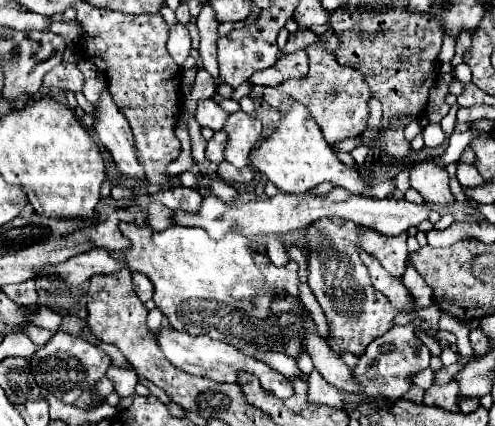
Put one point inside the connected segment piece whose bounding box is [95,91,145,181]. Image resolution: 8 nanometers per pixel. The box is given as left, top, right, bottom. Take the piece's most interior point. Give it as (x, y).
(111, 127)

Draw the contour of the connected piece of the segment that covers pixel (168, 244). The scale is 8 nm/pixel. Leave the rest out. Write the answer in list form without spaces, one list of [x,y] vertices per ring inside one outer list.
[[[123,223],[123,235],[133,241],[129,251],[121,253],[121,259],[127,261],[127,267],[131,271],[141,271],[149,275],[155,293],[153,301],[157,309],[163,311],[163,315],[169,319],[169,325],[177,331],[185,331],[193,337],[205,333],[211,339],[219,339],[225,343],[235,345],[245,355],[253,355],[255,351],[265,351],[267,345],[281,345],[283,351],[289,357],[295,357],[297,353],[303,353],[303,345],[299,341],[303,319],[297,319],[297,313],[275,317],[271,313],[271,301],[273,295],[289,295],[299,299],[299,265],[295,261],[289,261],[283,267],[275,267],[267,253],[259,253],[249,245],[249,239],[239,235],[229,235],[223,241],[213,241],[209,235],[197,227],[169,227],[163,233],[151,231],[149,225],[135,227],[131,223]]]

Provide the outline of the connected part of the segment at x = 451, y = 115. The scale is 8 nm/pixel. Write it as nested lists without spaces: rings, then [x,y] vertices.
[[[453,105],[451,109],[449,109],[449,113],[443,117],[443,121],[441,121],[441,129],[443,129],[443,133],[449,137],[451,133],[453,133],[453,129],[455,129],[455,113],[457,113],[457,105]]]

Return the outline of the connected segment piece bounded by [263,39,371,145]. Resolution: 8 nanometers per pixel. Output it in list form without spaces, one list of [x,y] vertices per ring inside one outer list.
[[[317,39],[307,49],[309,55],[309,75],[305,79],[291,79],[289,83],[283,83],[281,87],[265,87],[265,103],[275,107],[277,111],[287,111],[291,101],[299,101],[305,105],[315,119],[315,123],[321,127],[325,139],[333,145],[337,141],[343,141],[347,137],[357,137],[367,129],[367,117],[369,117],[369,99],[371,91],[365,83],[365,77],[361,71],[353,67],[343,67],[337,63],[335,55],[323,47],[323,39]]]

